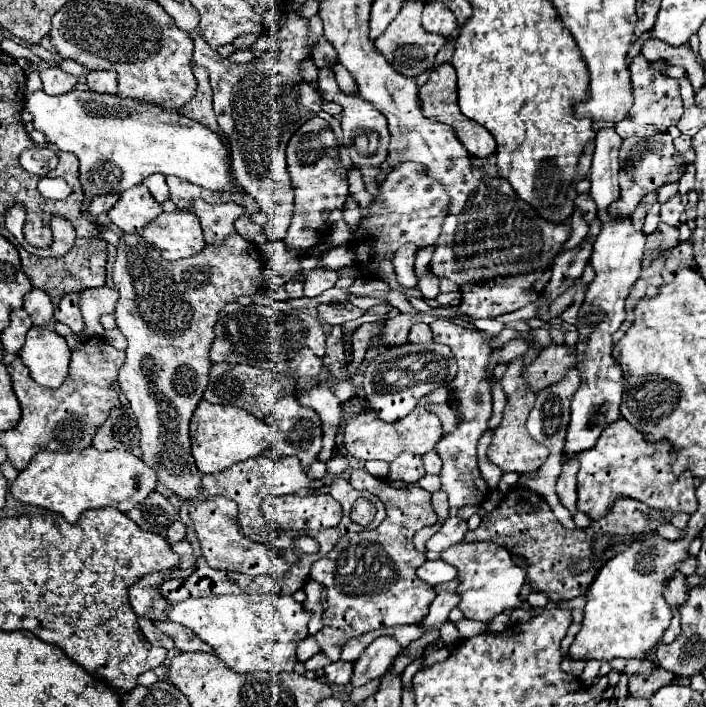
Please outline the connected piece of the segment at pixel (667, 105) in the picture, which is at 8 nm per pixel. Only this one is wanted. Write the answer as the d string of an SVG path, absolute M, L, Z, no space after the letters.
M636 55L630 63L630 73L632 73L632 85L634 85L634 105L632 111L626 115L622 123L618 123L616 133L622 135L622 139L638 137L638 139L648 139L656 133L666 133L672 125L678 123L678 117L682 115L682 101L680 99L680 87L678 79L670 79L662 75L660 71L654 71L644 55Z

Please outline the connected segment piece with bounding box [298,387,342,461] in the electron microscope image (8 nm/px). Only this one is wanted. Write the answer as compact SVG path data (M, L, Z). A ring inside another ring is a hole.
M314 387L306 393L300 393L298 401L302 405L308 405L314 411L318 411L320 421L322 421L322 451L320 451L318 459L328 461L332 457L336 435L340 431L342 403L330 389L324 389L324 387Z

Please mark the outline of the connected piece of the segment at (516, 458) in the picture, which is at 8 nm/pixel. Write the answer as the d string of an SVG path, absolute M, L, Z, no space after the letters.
M516 357L512 359L508 365L506 365L506 371L500 379L500 385L506 393L506 407L504 407L504 413L502 413L502 423L494 429L494 437L492 437L492 443L486 451L488 459L498 465L502 471L516 471L516 473L526 473L526 471L534 471L538 469L546 457L548 457L548 447L536 443L528 431L526 431L526 417L530 413L530 409L534 407L534 399L536 395L528 389L528 385L522 381L520 377L520 371L522 371L522 357Z

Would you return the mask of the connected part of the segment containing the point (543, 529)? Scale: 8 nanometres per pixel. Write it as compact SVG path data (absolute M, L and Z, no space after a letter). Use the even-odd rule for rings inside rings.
M516 487L500 501L494 511L482 517L478 529L466 533L464 543L492 541L500 547L506 547L512 555L526 561L526 581L530 583L532 591L544 593L548 601L564 601L584 595L600 565L612 555L624 551L632 541L632 535L652 531L658 527L660 519L668 521L670 517L672 513L660 513L636 499L624 497L616 499L616 503L608 509L608 515L592 521L588 529L566 529L540 495L530 493L524 487Z

